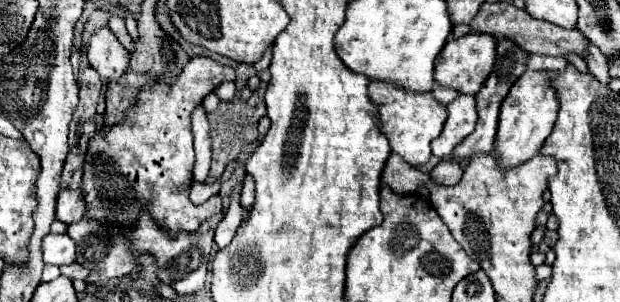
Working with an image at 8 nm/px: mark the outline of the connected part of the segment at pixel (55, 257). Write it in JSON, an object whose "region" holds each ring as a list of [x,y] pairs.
{"region":[[[48,234],[42,240],[42,252],[46,264],[62,266],[76,262],[76,244],[66,234]]]}

